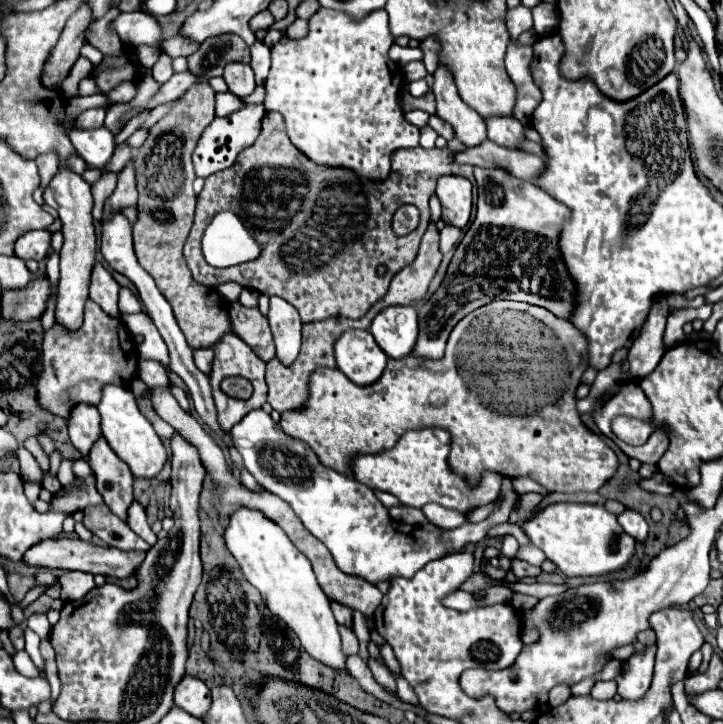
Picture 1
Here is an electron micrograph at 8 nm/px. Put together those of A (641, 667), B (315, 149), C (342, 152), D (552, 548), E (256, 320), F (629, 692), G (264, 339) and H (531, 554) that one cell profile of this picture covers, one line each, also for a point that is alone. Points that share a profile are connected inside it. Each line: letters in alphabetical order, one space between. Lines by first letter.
A F
B C
D
E G
H

